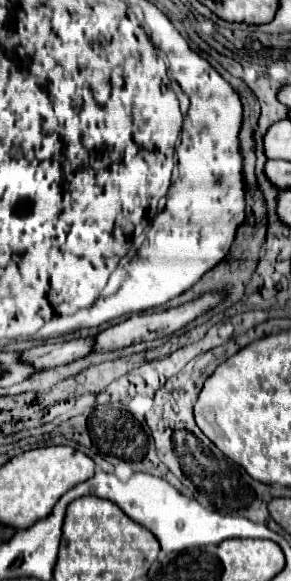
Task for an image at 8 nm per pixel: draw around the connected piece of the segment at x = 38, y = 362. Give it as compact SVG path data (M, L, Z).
M78 338L78 340L56 342L56 344L34 346L30 350L20 352L18 360L22 364L32 366L34 370L48 370L48 368L56 368L62 364L70 364L76 358L88 356L90 352L92 352L92 340Z

